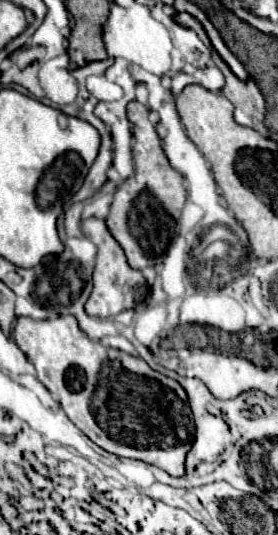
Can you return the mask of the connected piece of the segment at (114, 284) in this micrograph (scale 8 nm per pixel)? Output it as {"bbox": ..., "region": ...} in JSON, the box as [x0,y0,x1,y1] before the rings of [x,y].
{"bbox":[82,218,146,318],"region":[[[100,218],[82,220],[82,232],[84,232],[84,236],[88,236],[98,246],[96,270],[94,270],[94,290],[92,290],[92,294],[90,294],[88,302],[86,302],[86,312],[90,316],[108,318],[108,316],[120,314],[122,310],[134,308],[136,306],[136,298],[134,298],[136,286],[146,286],[146,280],[144,280],[142,272],[128,266],[124,250],[114,240],[114,236],[108,232],[104,220],[100,220]]]}

